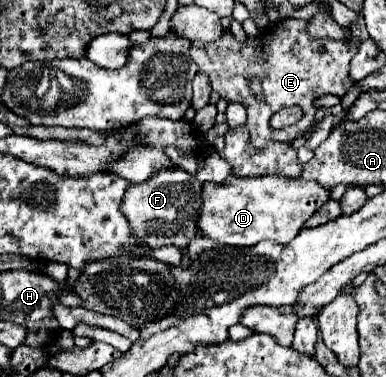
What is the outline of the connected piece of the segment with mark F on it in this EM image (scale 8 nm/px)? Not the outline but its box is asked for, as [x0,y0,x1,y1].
[122,166,200,250]

